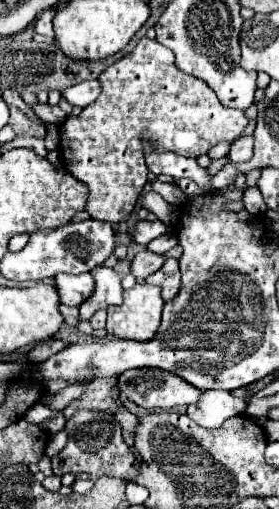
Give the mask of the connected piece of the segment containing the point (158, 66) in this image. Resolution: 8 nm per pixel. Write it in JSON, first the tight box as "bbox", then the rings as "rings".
{"bbox":[61,37,249,223],"rings":[[[143,37],[137,41],[135,49],[109,65],[97,81],[101,83],[99,97],[87,105],[79,117],[71,117],[63,123],[61,135],[61,153],[63,153],[63,167],[81,183],[89,187],[89,201],[87,211],[93,219],[119,223],[129,219],[135,201],[147,183],[147,165],[143,157],[143,143],[153,147],[163,147],[165,151],[173,151],[183,157],[199,157],[207,153],[219,141],[235,141],[247,127],[249,119],[239,109],[227,109],[217,101],[217,95],[201,81],[195,79],[175,65],[175,55],[165,47],[159,45],[157,39]]]}

